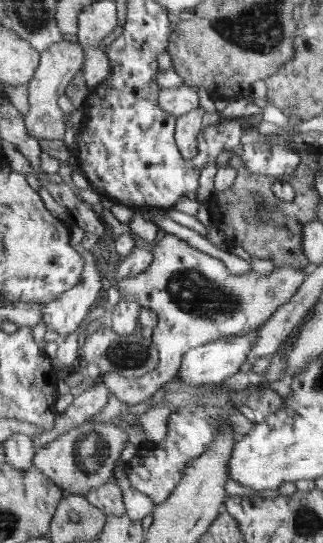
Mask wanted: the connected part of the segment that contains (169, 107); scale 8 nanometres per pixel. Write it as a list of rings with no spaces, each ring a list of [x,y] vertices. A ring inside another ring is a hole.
[[[185,83],[176,88],[163,87],[159,99],[160,109],[164,110],[164,113],[172,114],[175,118],[201,108],[199,93],[197,93],[195,86]]]

